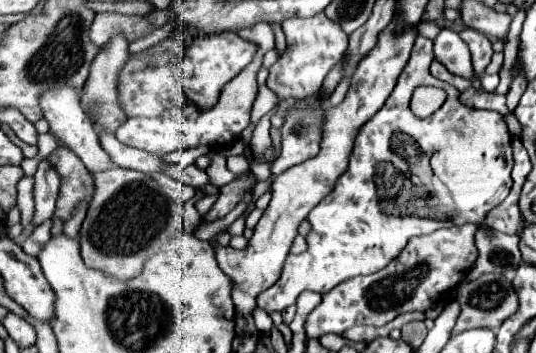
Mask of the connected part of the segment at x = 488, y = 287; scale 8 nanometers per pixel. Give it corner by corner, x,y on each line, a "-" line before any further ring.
483,275
481,279
477,279
473,283
461,283
455,289
455,293
459,293
461,313
457,317
457,323
451,331
451,335
457,335
457,333
469,331
469,329
493,329
495,331
519,307
515,289
503,275

